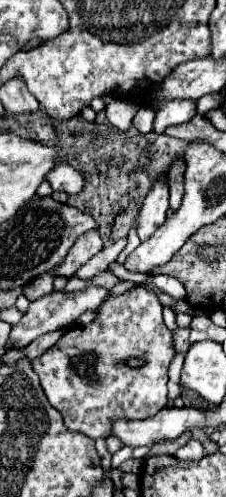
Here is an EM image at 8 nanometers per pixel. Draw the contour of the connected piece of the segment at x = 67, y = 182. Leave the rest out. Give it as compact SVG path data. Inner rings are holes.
M59 162L51 174L47 174L47 180L51 182L53 190L65 190L67 194L79 194L79 190L85 186L83 174L67 162Z

